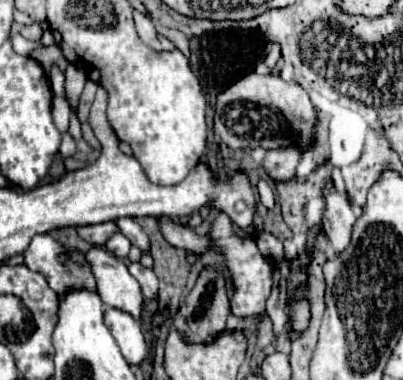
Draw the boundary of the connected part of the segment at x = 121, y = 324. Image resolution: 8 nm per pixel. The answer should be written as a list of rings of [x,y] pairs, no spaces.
[[[105,308],[105,326],[117,340],[123,358],[129,364],[141,364],[147,352],[141,324],[135,322],[135,318],[127,312],[121,312],[117,308]]]

